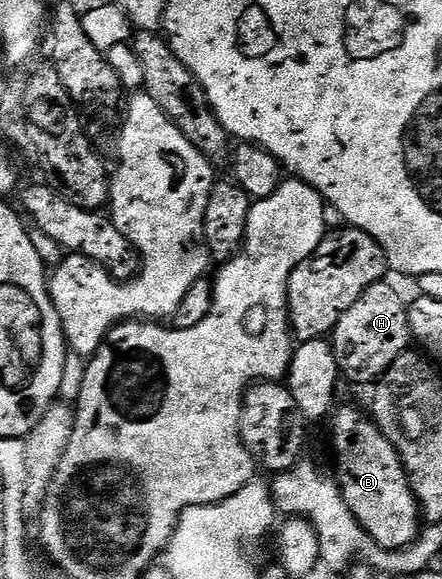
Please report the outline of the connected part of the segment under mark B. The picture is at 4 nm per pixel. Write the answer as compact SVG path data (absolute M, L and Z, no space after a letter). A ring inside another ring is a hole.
M338 406L332 421L333 447L337 450L335 475L351 513L383 549L411 545L422 534L423 516L399 453L366 412L364 415L353 407Z

